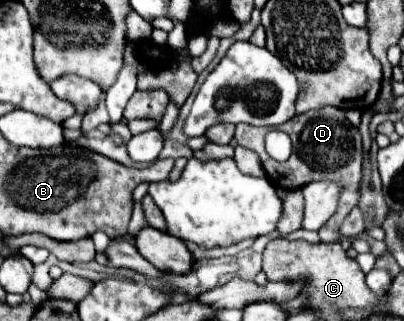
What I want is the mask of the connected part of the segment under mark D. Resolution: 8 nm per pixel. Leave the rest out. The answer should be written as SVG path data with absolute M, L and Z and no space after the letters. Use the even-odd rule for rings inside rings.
M322 107L318 111L306 111L302 115L294 115L294 119L282 123L282 127L280 127L280 131L284 131L292 139L292 145L294 145L292 157L284 163L278 163L272 157L268 157L268 153L264 149L264 137L268 131L272 131L272 129L270 127L250 127L246 123L240 123L240 125L236 125L234 137L236 137L238 145L252 149L260 155L266 177L274 187L298 189L310 181L322 181L322 179L334 179L340 185L344 185L344 193L340 195L338 211L318 231L320 241L324 241L324 243L340 241L342 239L342 233L340 233L342 221L352 211L352 207L358 205L358 197L360 197L358 195L358 185L360 185L360 177L362 177L360 131L344 117L344 111L338 107Z

